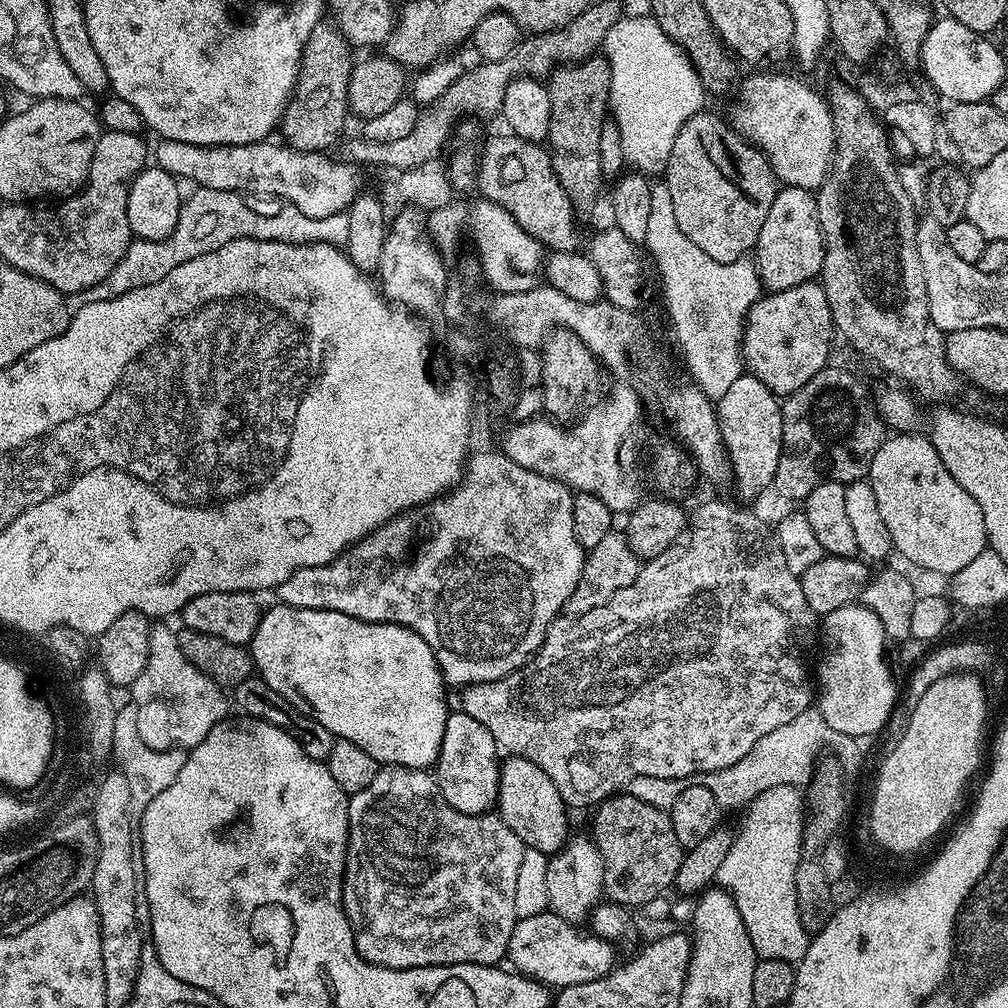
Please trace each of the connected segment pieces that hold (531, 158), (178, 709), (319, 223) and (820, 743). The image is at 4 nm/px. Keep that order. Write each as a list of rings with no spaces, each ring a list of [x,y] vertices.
[[[511,134],[504,136],[492,136],[481,147],[478,152],[478,163],[476,165],[476,188],[479,195],[485,200],[494,202],[502,206],[534,238],[539,244],[544,245],[545,249],[552,252],[575,252],[581,247],[580,236],[576,233],[576,219],[578,213],[573,208],[570,198],[566,198],[566,190],[558,182],[554,174],[552,157],[547,147],[541,146],[534,140],[523,140]]]
[[[167,623],[152,624],[146,670],[142,670],[130,685],[132,704],[136,707],[134,727],[146,746],[154,750],[190,750],[229,715],[230,700],[224,697],[227,696],[225,689],[206,678],[206,674],[195,668],[186,654],[182,654],[179,635],[164,624]]]
[[[197,187],[192,197],[185,199],[180,205],[178,226],[174,226],[172,233],[165,240],[137,240],[126,250],[128,256],[128,278],[112,278],[112,288],[122,290],[126,294],[130,290],[138,290],[142,286],[154,286],[154,282],[162,282],[174,266],[182,266],[190,262],[190,258],[198,258],[202,254],[210,254],[210,250],[218,250],[235,240],[281,240],[287,244],[334,244],[343,246],[346,242],[346,230],[350,227],[347,211],[332,214],[326,218],[310,218],[302,214],[301,210],[291,206],[280,206],[273,216],[263,216],[255,212],[247,204],[245,197],[238,192],[226,190],[212,190]]]
[[[819,707],[807,708],[786,726],[770,730],[770,734],[762,737],[750,750],[750,754],[746,754],[746,758],[738,758],[734,766],[703,773],[702,783],[706,786],[706,790],[710,790],[710,794],[714,794],[714,802],[718,802],[721,810],[728,808],[744,810],[752,800],[772,786],[811,784],[812,773],[816,771],[817,763],[821,759],[820,751],[832,739],[834,739],[833,730],[830,726],[826,726],[826,718],[822,718]]]

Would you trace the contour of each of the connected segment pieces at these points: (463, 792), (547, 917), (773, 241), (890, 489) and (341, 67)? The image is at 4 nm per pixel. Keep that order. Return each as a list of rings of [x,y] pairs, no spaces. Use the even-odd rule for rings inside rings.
[[[463,710],[449,711],[444,723],[442,746],[434,765],[436,784],[442,790],[442,798],[462,814],[482,816],[496,808],[500,789],[501,757],[498,755],[496,739],[482,726],[482,722],[470,718]]]
[[[551,910],[517,919],[508,943],[507,959],[522,976],[539,980],[552,990],[594,982],[617,967],[616,952],[611,943],[583,927],[566,922]]]
[[[781,187],[774,198],[774,206],[770,206],[770,214],[766,214],[766,222],[762,222],[762,230],[756,239],[754,249],[756,267],[760,270],[760,279],[768,292],[790,290],[807,280],[816,280],[824,265],[824,239],[822,226],[818,222],[818,206],[816,197],[807,188]]]
[[[892,434],[874,454],[867,481],[878,498],[878,511],[890,532],[952,532],[952,552],[968,552],[968,561],[988,548],[982,510],[946,470],[938,450],[927,435]]]
[[[322,18],[315,24],[310,38],[306,40],[304,56],[300,59],[300,78],[296,82],[296,91],[288,101],[288,109],[284,111],[282,140],[285,145],[298,152],[324,152],[339,141],[346,116],[350,114],[348,84],[354,63],[350,51],[352,46],[330,18]]]

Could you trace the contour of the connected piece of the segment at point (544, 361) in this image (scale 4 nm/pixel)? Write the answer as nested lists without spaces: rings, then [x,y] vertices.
[[[568,328],[553,329],[543,340],[539,354],[540,386],[544,393],[543,411],[557,422],[575,421],[581,411],[580,403],[583,402],[584,395],[600,380],[600,372],[602,373],[600,361]]]

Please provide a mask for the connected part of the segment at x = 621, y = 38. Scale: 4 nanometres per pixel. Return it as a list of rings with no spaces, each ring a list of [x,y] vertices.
[[[628,14],[616,21],[606,31],[602,55],[610,66],[610,116],[621,135],[625,161],[638,172],[663,173],[678,130],[702,108],[694,89],[668,88],[668,76],[684,76],[690,72],[690,58],[648,14],[636,17]]]

